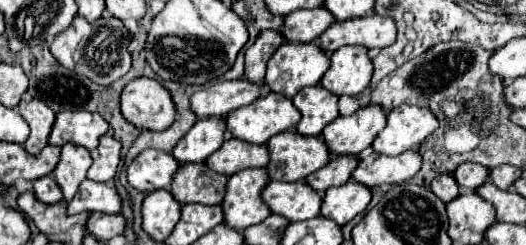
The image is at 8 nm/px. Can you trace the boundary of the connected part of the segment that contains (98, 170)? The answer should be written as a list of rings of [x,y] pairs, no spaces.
[[[104,134],[100,138],[98,148],[90,152],[94,162],[88,170],[88,178],[94,182],[110,182],[120,164],[120,148],[122,148],[122,144],[116,138]]]

